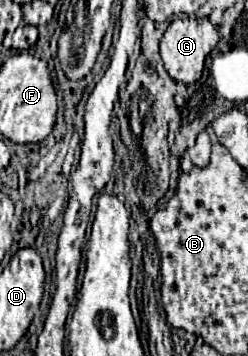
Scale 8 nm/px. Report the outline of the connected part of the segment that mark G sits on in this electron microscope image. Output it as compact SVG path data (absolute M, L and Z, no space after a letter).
M197 18L197 20L173 20L161 40L161 58L165 64L167 74L175 82L183 84L193 84L201 78L203 64L207 54L215 48L219 42L219 32L217 28L209 22L209 18Z

